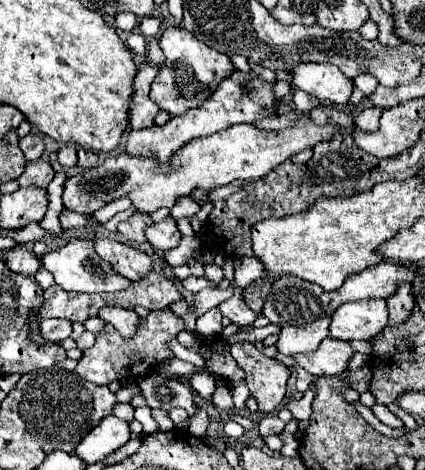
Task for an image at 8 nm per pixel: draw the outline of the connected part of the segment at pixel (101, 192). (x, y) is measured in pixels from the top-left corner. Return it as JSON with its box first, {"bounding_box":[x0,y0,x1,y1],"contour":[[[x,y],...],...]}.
{"bounding_box":[62,116,340,216],"contour":[[[302,116],[292,128],[286,130],[260,130],[254,124],[228,126],[228,130],[190,140],[188,144],[180,146],[180,150],[176,150],[176,154],[172,154],[172,158],[168,158],[164,164],[158,164],[156,156],[140,158],[122,152],[118,156],[106,158],[100,166],[80,170],[66,178],[62,194],[64,208],[92,216],[108,202],[130,196],[136,212],[152,214],[158,208],[172,208],[178,198],[190,196],[196,188],[210,192],[216,186],[224,186],[234,180],[264,178],[272,168],[290,160],[294,154],[306,148],[314,148],[318,142],[332,138],[336,130],[340,130],[340,126],[318,126],[310,120],[310,116]]]}

